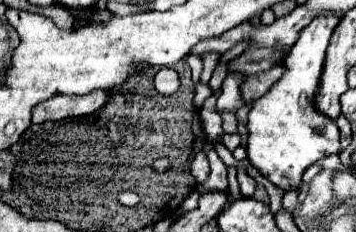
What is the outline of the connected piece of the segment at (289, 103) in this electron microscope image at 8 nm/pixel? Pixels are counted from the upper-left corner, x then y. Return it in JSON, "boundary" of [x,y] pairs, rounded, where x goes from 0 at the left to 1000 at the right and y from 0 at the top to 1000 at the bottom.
{"boundary":[[[907,69],[885,78],[840,172],[817,207],[806,241],[806,319],[728,431],[711,440],[699,483],[694,552],[699,552],[699,612],[694,612],[694,672],[699,698],[772,802],[789,819],[834,810],[851,733],[890,690],[907,690],[930,664],[952,664],[952,552],[935,509],[896,483],[885,448],[885,414],[896,397],[902,319],[913,284],[924,164],[952,95],[952,69]]]}

